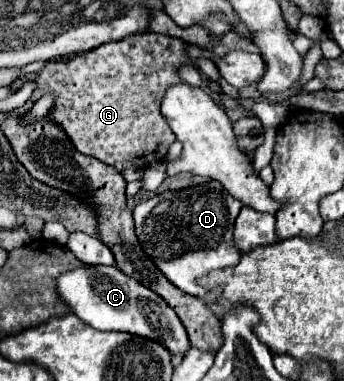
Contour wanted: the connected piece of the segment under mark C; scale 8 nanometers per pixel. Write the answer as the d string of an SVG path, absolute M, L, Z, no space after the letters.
M85 266L61 274L57 278L57 288L67 306L89 326L97 330L129 332L153 342L161 342L171 354L185 354L191 350L185 326L179 322L175 310L157 296L153 290L145 288L137 280L125 276L117 266Z

